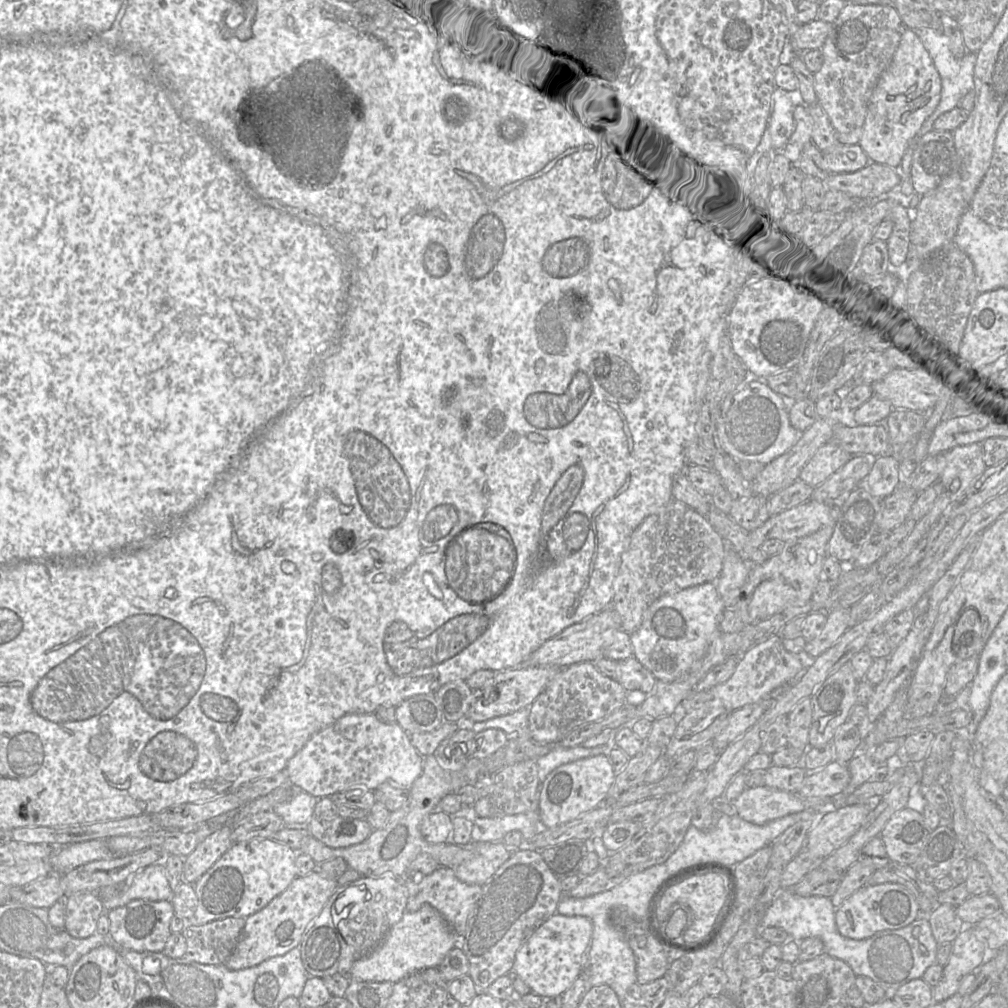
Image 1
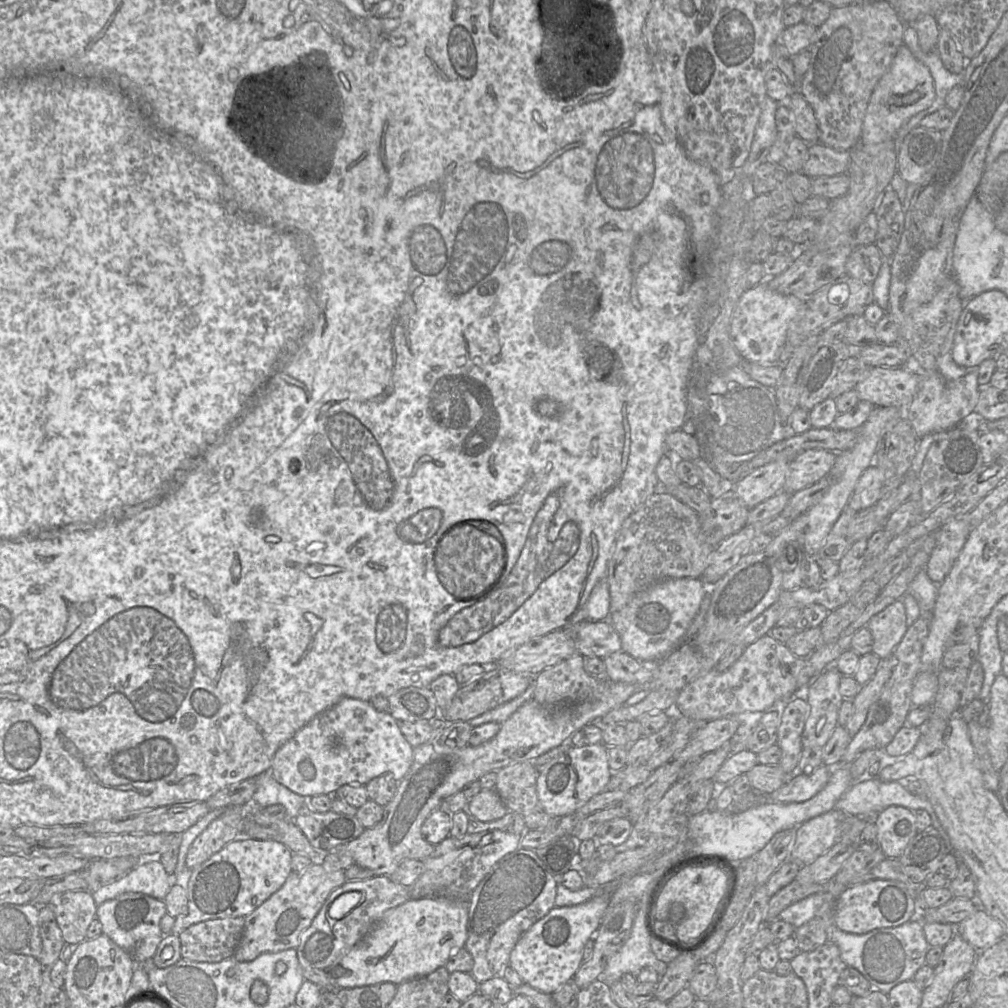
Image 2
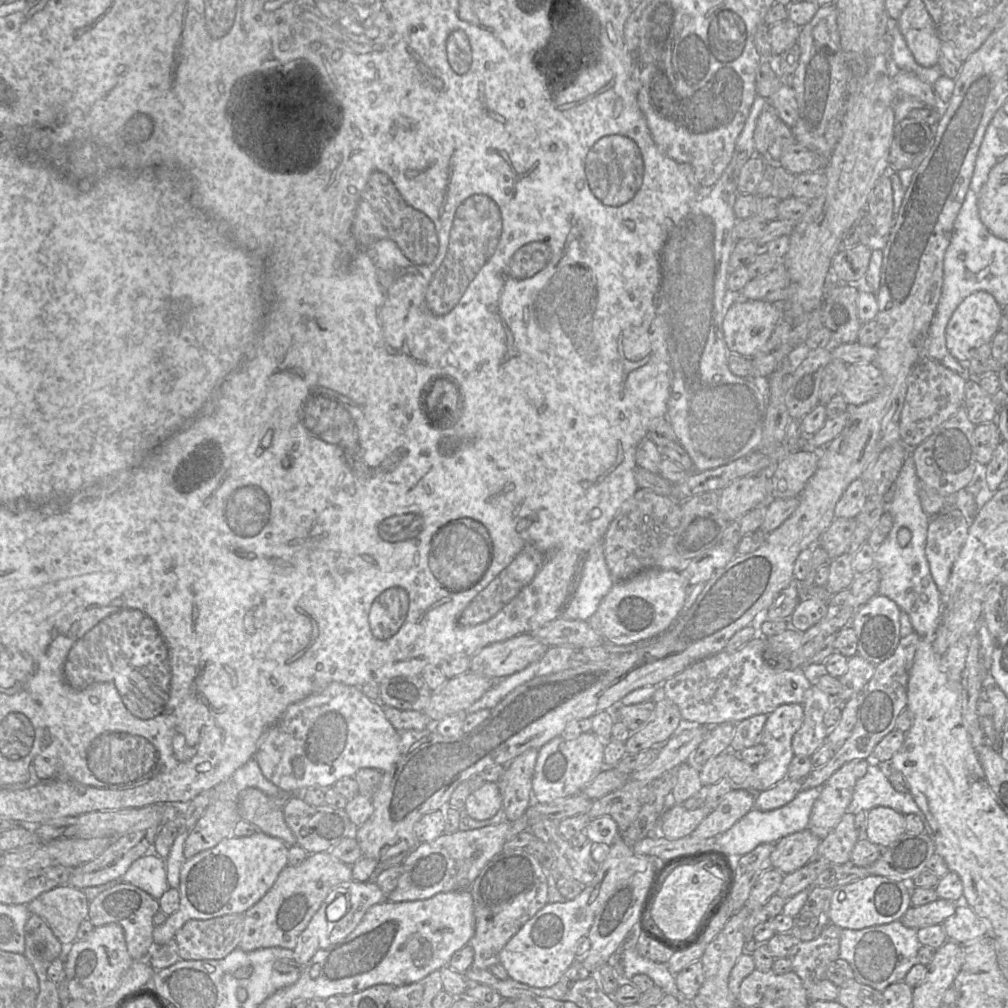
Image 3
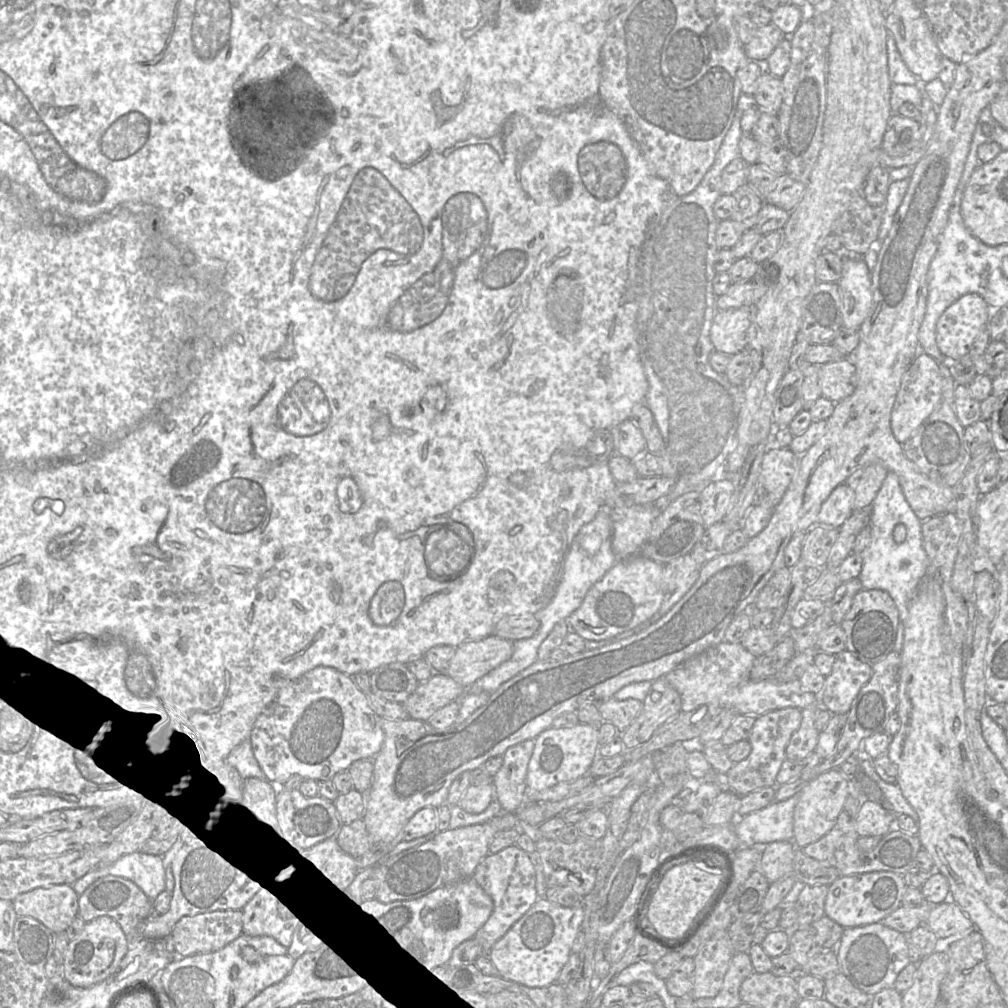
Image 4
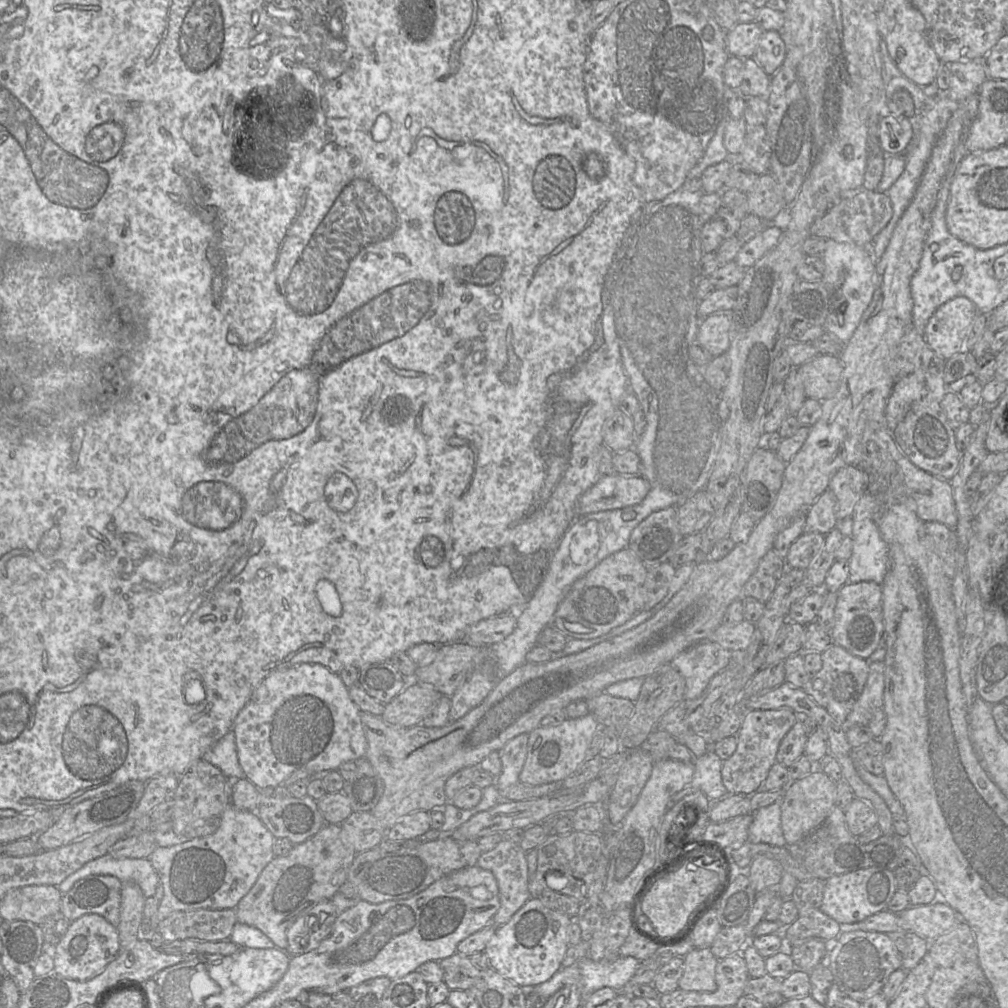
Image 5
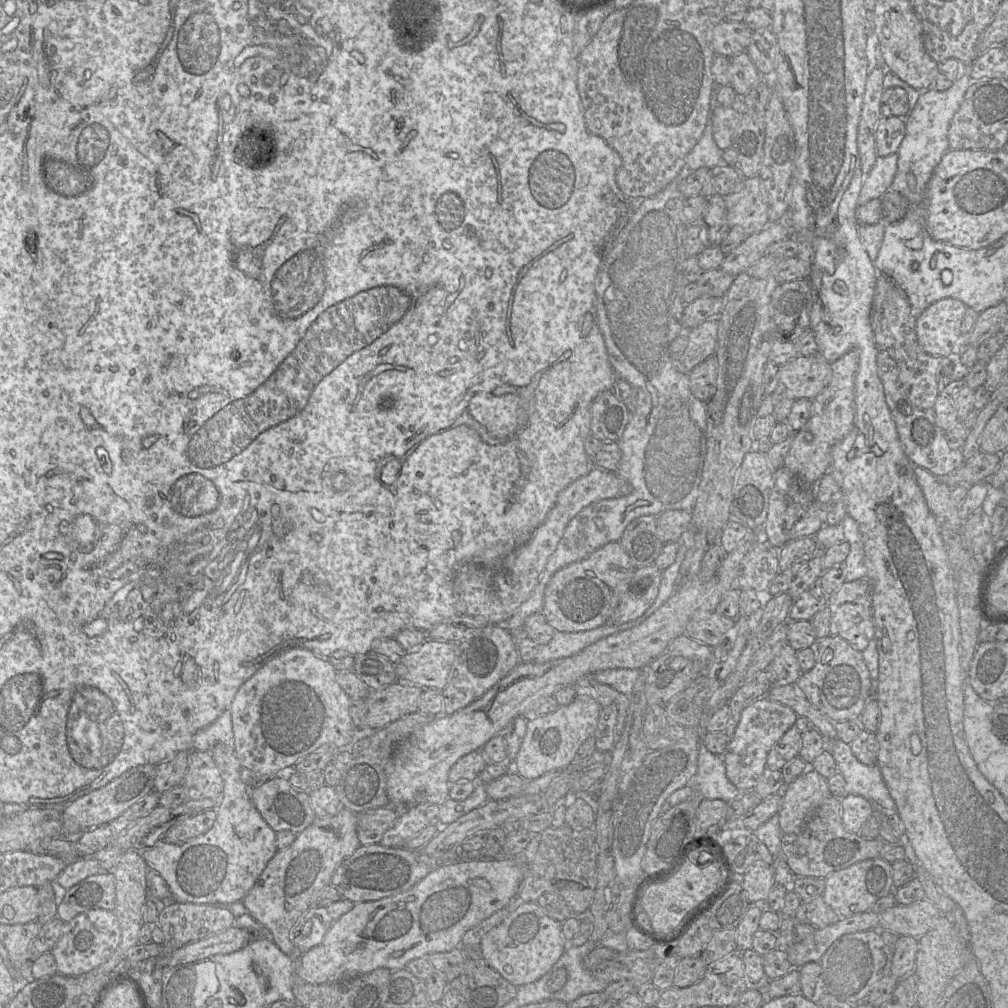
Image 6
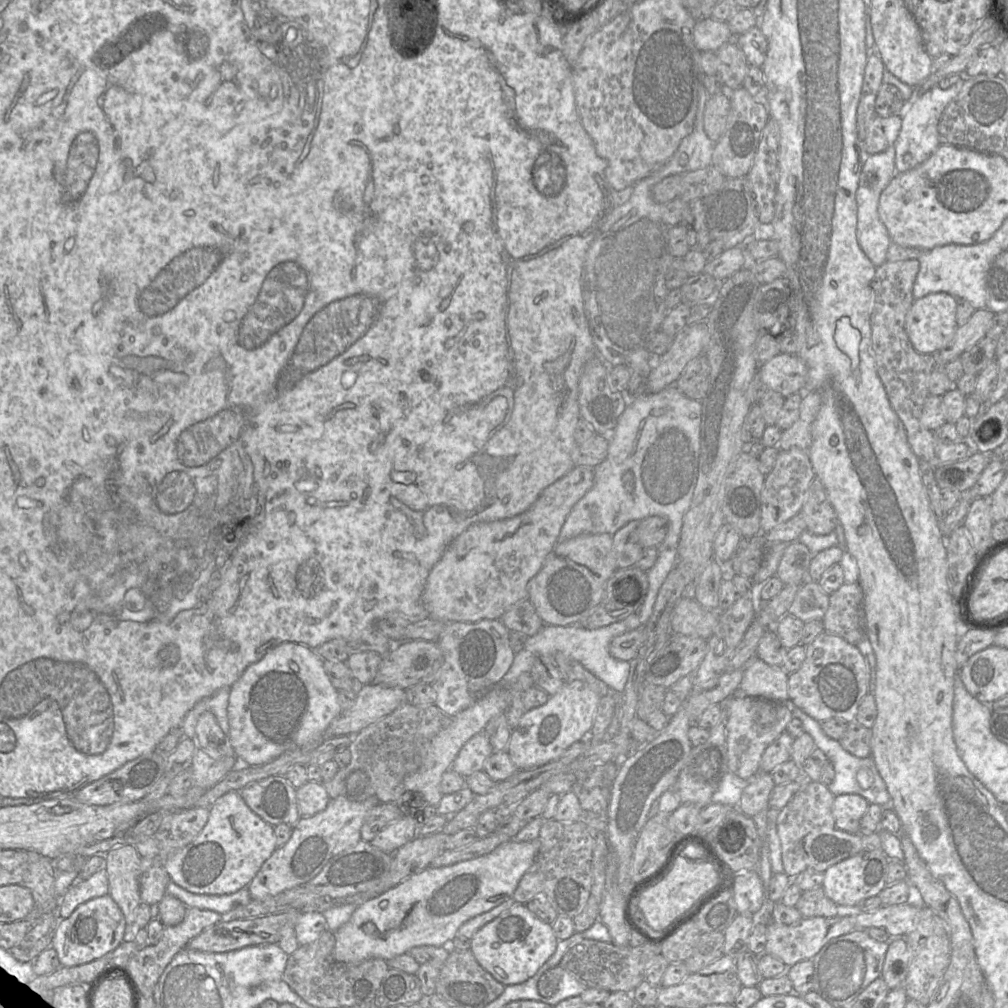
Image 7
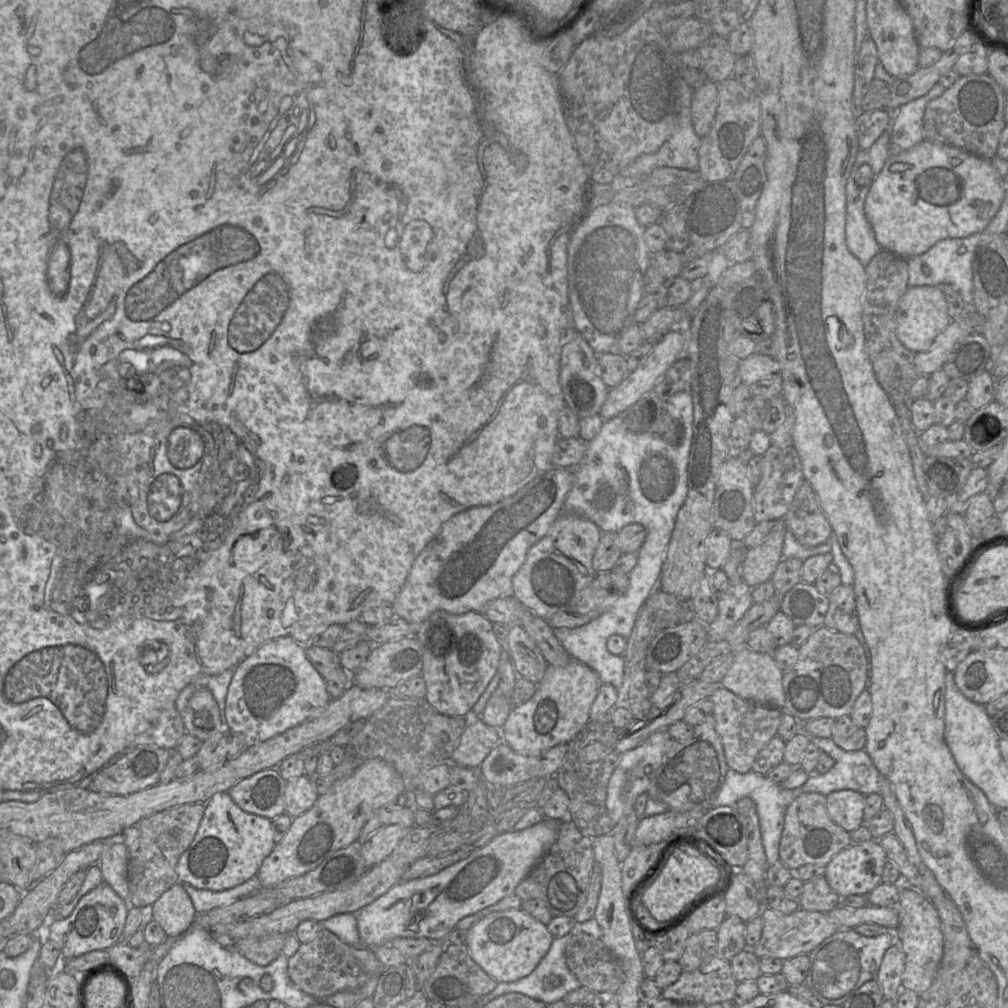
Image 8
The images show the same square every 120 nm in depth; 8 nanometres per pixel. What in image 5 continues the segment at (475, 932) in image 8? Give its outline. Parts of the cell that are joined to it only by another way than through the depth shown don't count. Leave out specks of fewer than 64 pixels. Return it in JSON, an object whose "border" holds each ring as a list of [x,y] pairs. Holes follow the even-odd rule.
{"border":[[[530,898],[504,925],[496,928],[484,953],[490,968],[527,990],[549,980],[560,968],[568,942],[567,931],[572,919],[547,908],[541,900]]]}

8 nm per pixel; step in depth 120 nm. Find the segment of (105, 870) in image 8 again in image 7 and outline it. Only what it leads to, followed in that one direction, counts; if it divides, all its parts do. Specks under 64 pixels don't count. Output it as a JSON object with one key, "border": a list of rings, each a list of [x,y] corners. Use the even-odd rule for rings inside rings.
{"border":[[[121,845],[107,852],[105,861],[109,895],[121,909],[126,921],[123,941],[134,942],[140,929],[135,920],[135,910],[141,904],[141,857],[133,845]]]}

